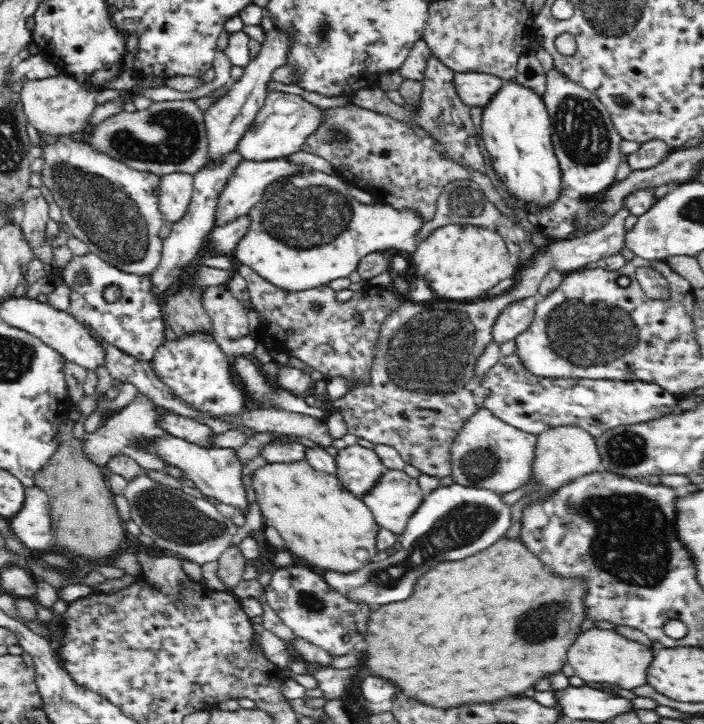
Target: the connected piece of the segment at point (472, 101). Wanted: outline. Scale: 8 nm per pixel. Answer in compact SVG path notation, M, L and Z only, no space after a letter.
M456 73L455 87L459 97L469 106L488 106L504 86L503 78L486 73Z

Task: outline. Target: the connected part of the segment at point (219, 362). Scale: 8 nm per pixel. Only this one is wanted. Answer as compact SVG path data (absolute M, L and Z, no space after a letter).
M209 333L178 337L174 341L166 339L156 350L152 365L176 395L184 397L196 409L208 411L212 418L221 414L237 413L249 406L241 387L233 378L231 358L223 353L214 336L209 336Z

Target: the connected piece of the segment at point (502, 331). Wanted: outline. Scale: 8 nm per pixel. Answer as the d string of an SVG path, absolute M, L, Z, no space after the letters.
M539 297L514 301L502 311L493 326L493 340L498 344L522 334L534 320Z

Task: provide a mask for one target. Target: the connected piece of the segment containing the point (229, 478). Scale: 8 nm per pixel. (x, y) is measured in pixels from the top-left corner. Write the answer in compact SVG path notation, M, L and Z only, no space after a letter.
M172 435L158 440L148 440L148 447L156 451L164 461L168 461L168 465L178 466L183 476L187 478L187 482L192 480L196 484L197 493L203 494L206 498L214 498L218 503L238 508L238 511L250 510L248 492L246 492L247 488L244 488L244 474L242 474L245 466L242 465L235 448L204 448Z

